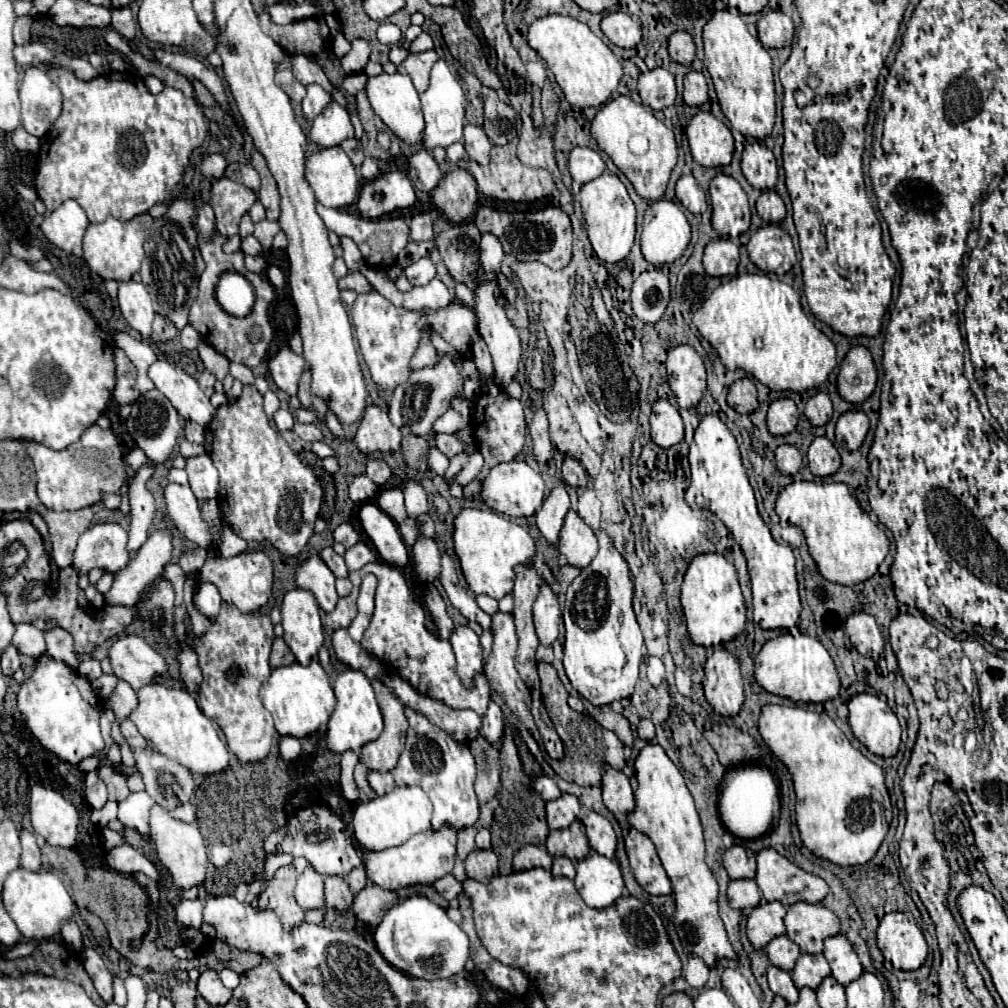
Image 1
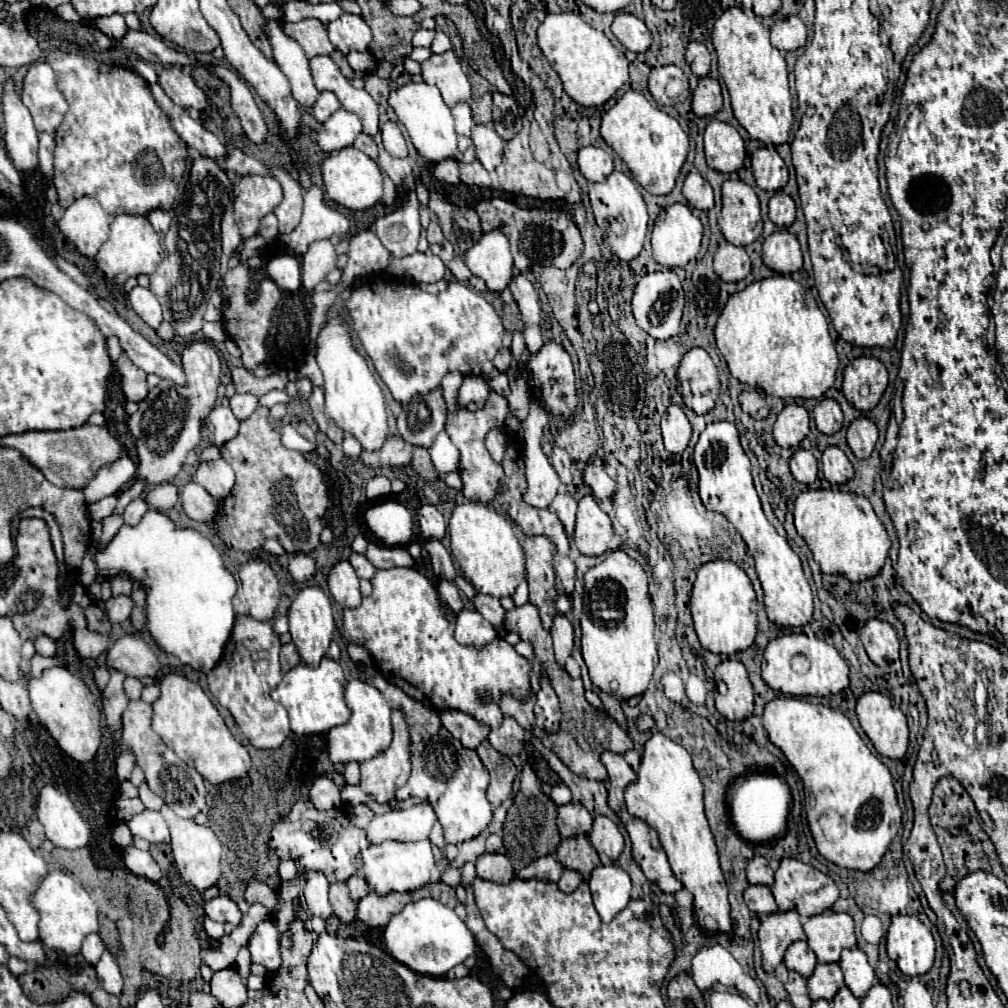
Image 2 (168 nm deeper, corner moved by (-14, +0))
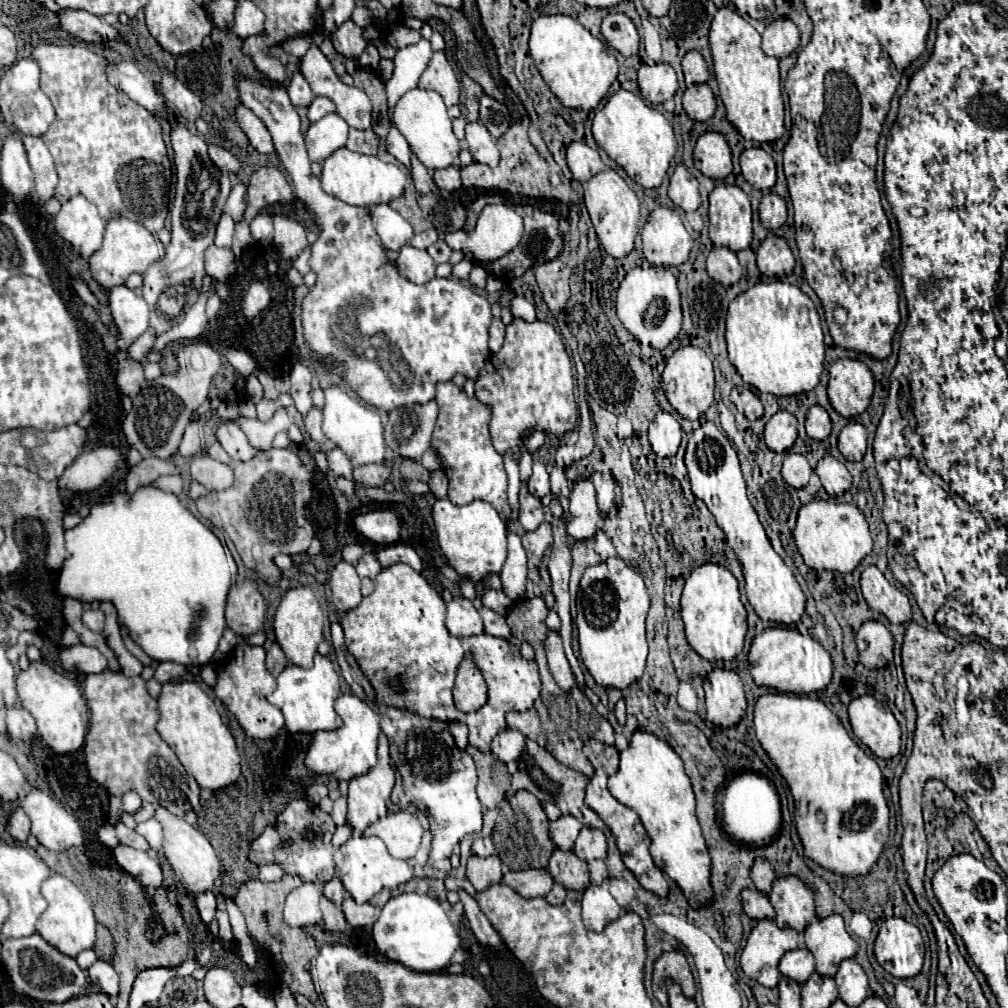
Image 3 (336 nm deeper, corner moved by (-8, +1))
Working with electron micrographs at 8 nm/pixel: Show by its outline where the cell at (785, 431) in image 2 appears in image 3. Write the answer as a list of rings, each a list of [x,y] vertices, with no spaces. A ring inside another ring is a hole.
[[[778,411],[776,415],[772,415],[772,419],[766,423],[764,429],[764,437],[766,437],[766,445],[774,451],[774,453],[784,453],[788,451],[796,437],[798,437],[798,429],[796,429],[798,421],[792,413],[788,411]]]

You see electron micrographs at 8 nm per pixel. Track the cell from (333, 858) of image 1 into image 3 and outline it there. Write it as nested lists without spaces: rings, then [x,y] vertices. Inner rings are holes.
[[[294,799],[278,815],[276,823],[268,825],[266,831],[250,845],[250,861],[254,861],[256,865],[278,863],[284,867],[286,873],[298,875],[302,877],[302,881],[326,883],[336,875],[336,863],[334,863],[336,847],[332,845],[334,833],[336,825],[328,813],[324,813],[310,799]]]

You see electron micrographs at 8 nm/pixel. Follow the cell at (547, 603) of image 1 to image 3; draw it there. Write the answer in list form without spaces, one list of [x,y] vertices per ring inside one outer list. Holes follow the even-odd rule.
[[[550,631],[548,637],[546,637],[546,657],[548,657],[548,665],[550,665],[550,671],[556,679],[556,683],[562,687],[562,689],[572,689],[574,687],[574,675],[572,675],[572,669],[568,665],[568,659],[564,655],[564,647],[562,647],[562,639],[556,631]]]

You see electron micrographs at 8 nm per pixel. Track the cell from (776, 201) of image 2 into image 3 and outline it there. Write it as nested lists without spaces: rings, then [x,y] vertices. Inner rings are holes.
[[[768,193],[762,197],[758,213],[760,213],[762,225],[770,231],[776,231],[778,227],[782,227],[786,223],[786,215],[788,215],[786,201],[782,197],[778,197],[776,193]]]

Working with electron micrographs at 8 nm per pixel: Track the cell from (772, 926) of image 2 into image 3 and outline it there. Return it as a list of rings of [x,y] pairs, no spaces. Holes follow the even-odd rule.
[[[760,919],[758,925],[752,929],[746,947],[740,957],[742,971],[762,983],[764,987],[776,987],[780,979],[778,963],[780,957],[798,947],[800,933],[792,927],[780,929],[770,919]]]

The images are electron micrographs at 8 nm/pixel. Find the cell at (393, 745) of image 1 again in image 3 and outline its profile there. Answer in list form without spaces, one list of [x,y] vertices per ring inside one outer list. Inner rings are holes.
[[[380,733],[378,763],[364,775],[352,777],[348,789],[348,817],[346,821],[362,833],[370,823],[382,819],[388,811],[386,801],[394,787],[394,769],[390,765],[388,737]]]

